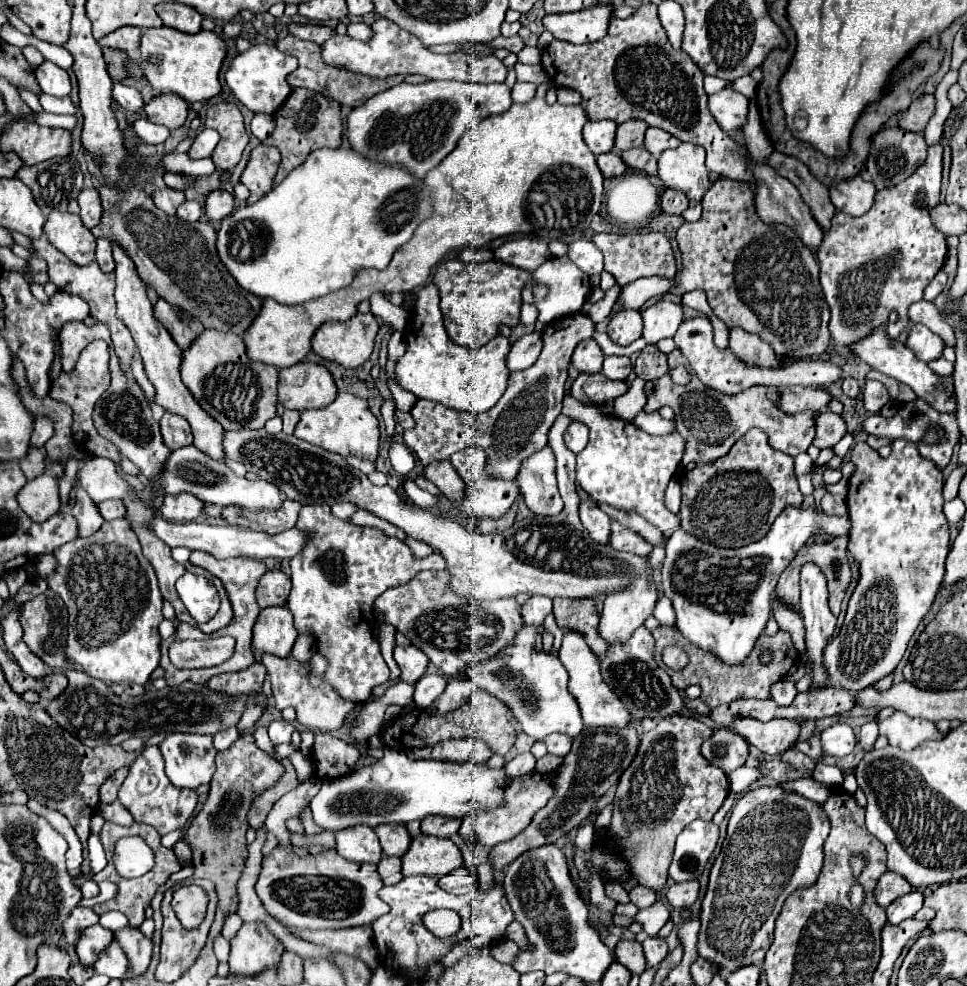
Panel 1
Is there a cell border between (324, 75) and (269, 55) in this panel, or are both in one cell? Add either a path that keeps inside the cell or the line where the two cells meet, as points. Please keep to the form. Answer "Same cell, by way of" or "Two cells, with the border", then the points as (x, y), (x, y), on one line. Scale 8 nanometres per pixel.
Two cells, with the border (275, 45), (280, 51), (293, 55), (298, 60), (298, 68), (293, 73), (290, 73), (290, 75), (288, 75), (287, 78), (290, 87), (293, 88)

